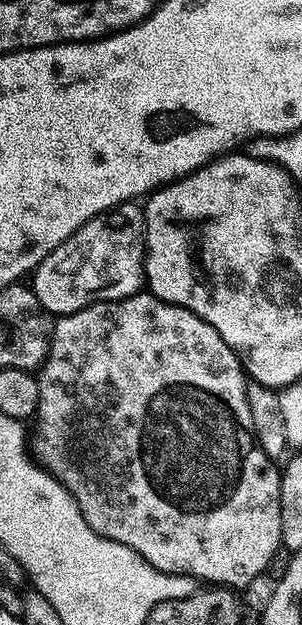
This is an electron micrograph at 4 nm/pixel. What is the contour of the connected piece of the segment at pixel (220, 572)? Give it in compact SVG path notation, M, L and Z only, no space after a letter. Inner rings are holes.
M146 290L123 300L101 300L98 304L89 304L84 310L76 310L72 314L57 317L53 321L48 337L46 355L42 361L42 367L37 369L36 375L38 377L38 410L32 417L34 433L31 431L28 436L29 455L32 457L33 463L56 477L66 487L68 494L72 494L76 506L80 506L80 514L84 518L84 522L88 522L88 526L93 532L100 534L105 540L120 542L120 546L128 546L128 550L140 554L140 558L144 558L156 570L177 576L193 576L199 582L211 580L208 581L211 585L229 586L234 590L239 590L238 588L244 587L245 584L252 583L269 566L270 559L277 552L280 552L282 548L282 539L280 538L280 482L282 481L282 473L279 465L264 452L254 436L252 414L249 413L248 398L246 397L248 376L244 371L244 365L238 353L228 346L228 342L224 342L224 338L220 338L220 334L211 324L204 322L204 318L200 318L192 310L180 307L179 304L169 304L160 298L151 296L149 291Z

